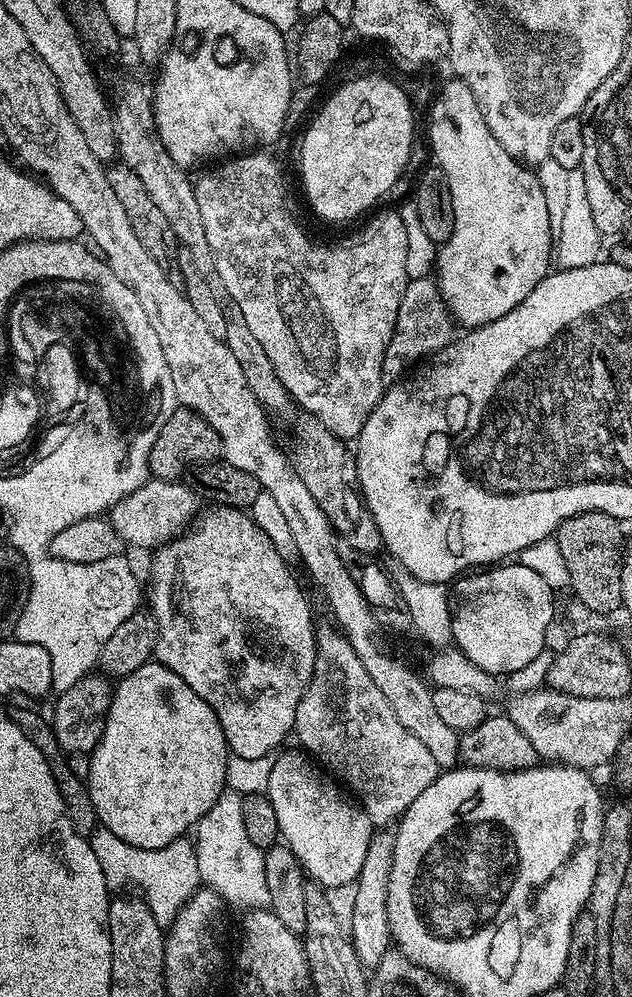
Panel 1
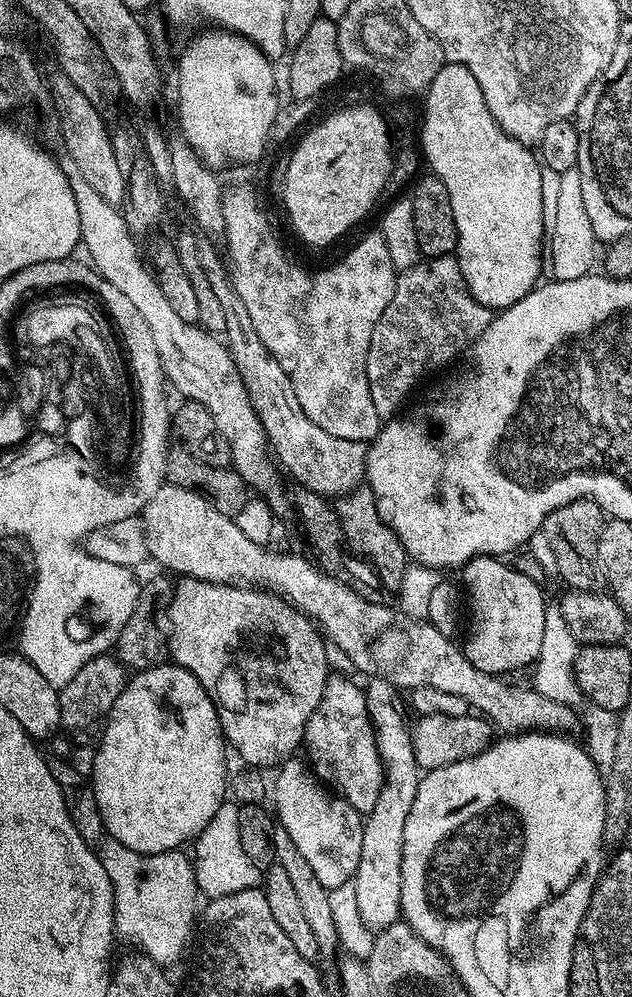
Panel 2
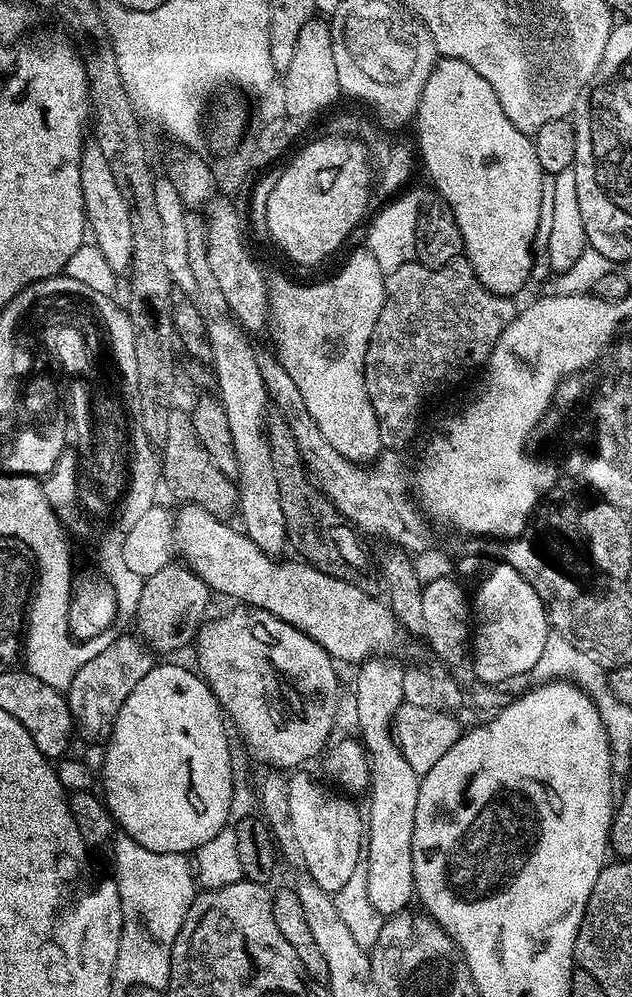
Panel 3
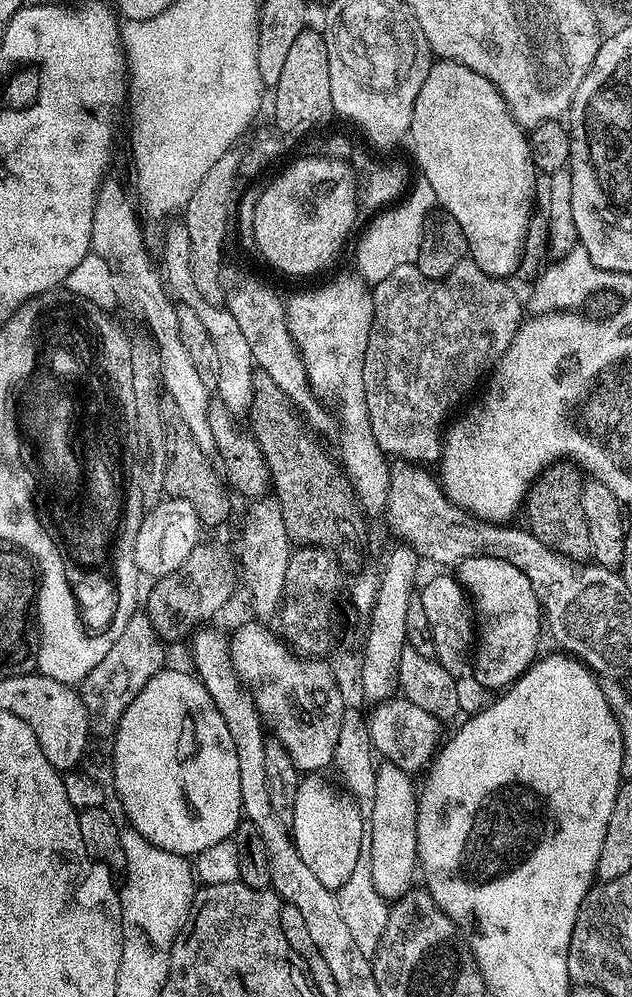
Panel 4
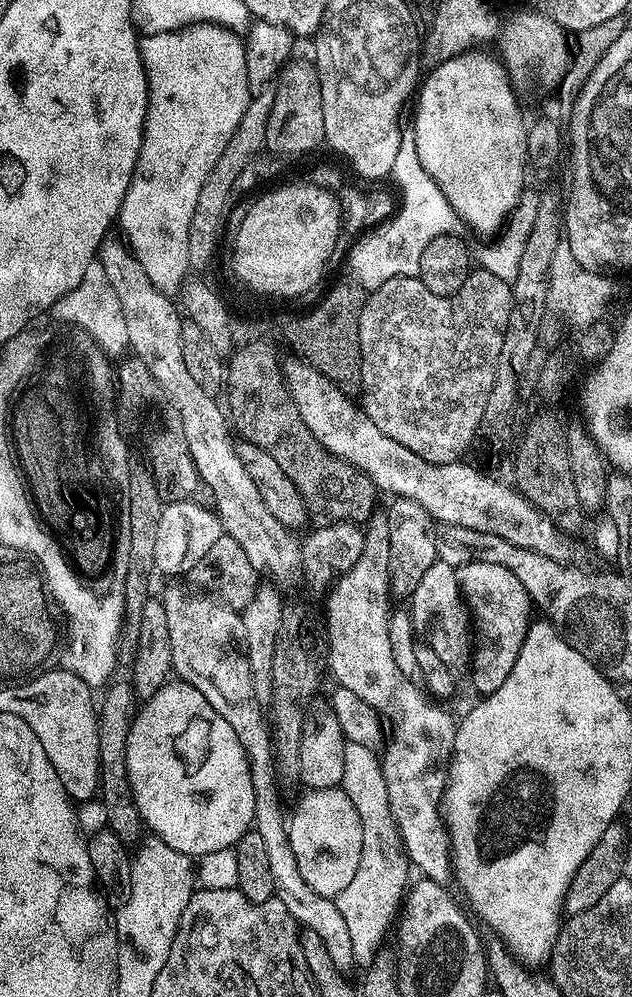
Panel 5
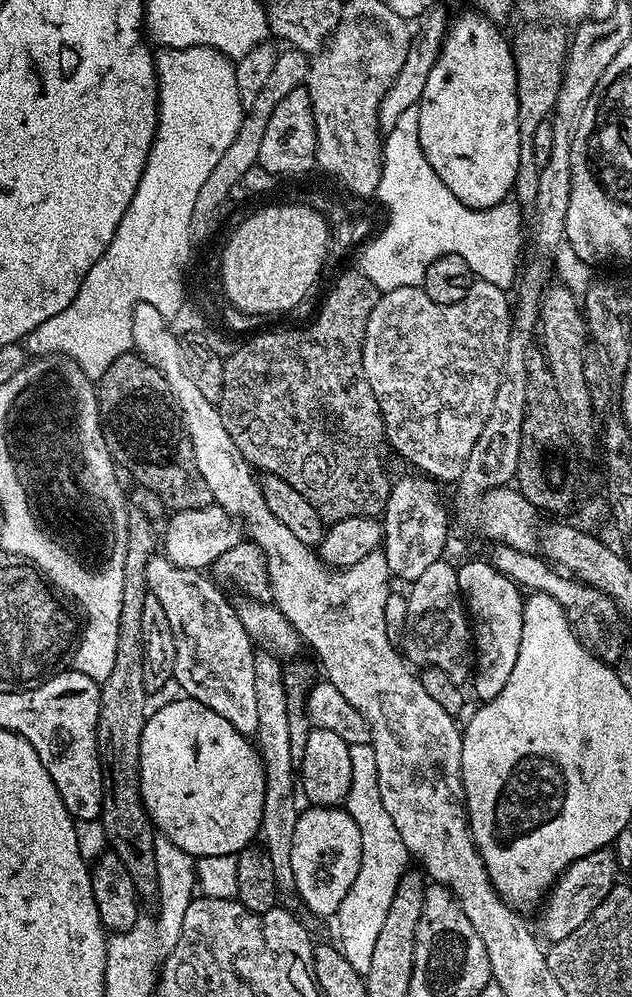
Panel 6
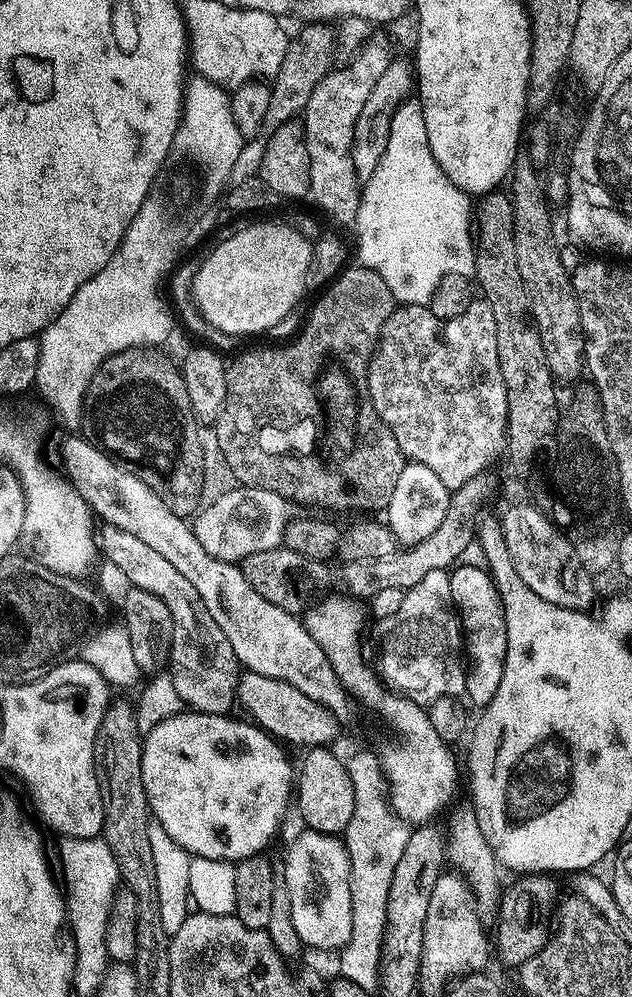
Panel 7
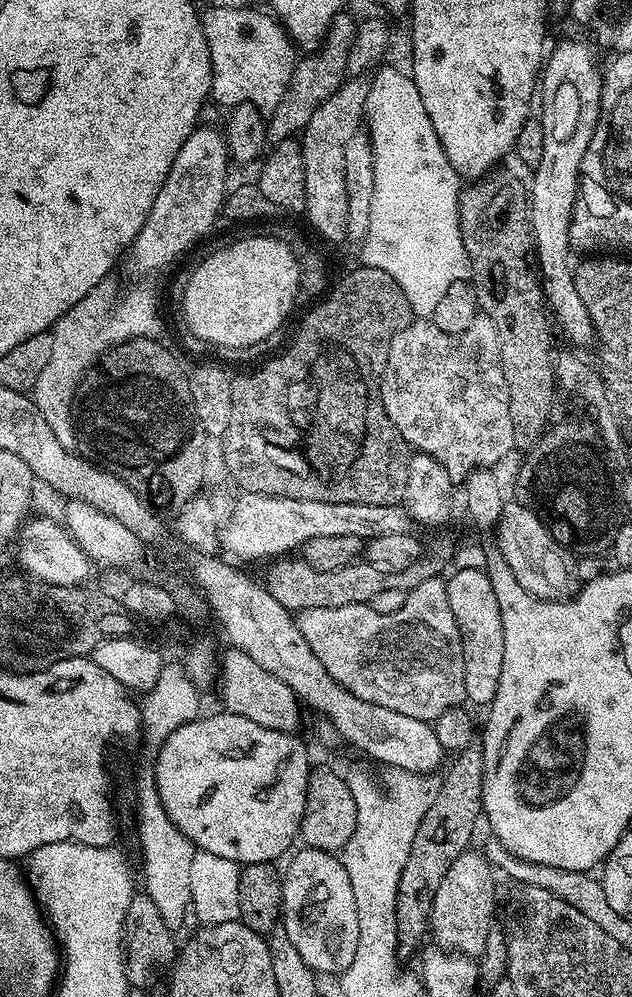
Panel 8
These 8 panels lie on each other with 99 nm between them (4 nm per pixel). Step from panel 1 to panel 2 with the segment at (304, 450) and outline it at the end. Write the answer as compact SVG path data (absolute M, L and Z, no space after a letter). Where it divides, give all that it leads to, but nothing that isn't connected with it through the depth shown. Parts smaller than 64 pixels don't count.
M367 486L355 488L347 496L341 496L335 501L336 515L344 531L344 543L355 555L368 561L374 569L375 579L380 579L384 588L389 588L392 594L399 593L402 577L406 574L410 563L408 551L402 546L398 534L378 514L376 499L372 489Z

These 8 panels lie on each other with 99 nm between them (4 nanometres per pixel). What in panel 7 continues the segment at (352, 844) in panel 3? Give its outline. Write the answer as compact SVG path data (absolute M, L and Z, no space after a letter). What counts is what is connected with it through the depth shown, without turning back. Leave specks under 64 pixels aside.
M303 830L292 840L284 856L282 875L290 890L291 917L301 945L339 950L350 938L350 858L339 835Z

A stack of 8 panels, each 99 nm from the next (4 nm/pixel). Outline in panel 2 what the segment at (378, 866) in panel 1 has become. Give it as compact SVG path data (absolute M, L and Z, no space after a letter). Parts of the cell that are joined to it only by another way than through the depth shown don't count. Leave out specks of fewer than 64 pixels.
M372 678L367 683L364 697L372 727L376 730L378 754L384 763L384 785L378 794L374 810L367 813L364 820L362 858L358 858L354 890L358 897L358 911L362 913L362 922L366 922L368 928L379 930L401 919L402 834L406 830L410 806L414 806L414 794L418 794L422 770L414 758L409 721L404 721L404 712L400 709L401 693L385 680Z

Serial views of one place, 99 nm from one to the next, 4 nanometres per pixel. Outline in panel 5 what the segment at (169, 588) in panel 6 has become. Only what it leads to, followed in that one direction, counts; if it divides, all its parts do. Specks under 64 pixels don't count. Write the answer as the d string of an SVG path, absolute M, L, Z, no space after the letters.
M172 588L162 596L164 609L166 610L166 626L170 626L170 646L172 647L172 670L179 679L185 680L194 690L199 690L202 698L230 722L234 729L234 734L238 734L238 742L242 742L242 750L246 750L246 758L250 766L250 782L254 788L254 818L252 819L254 831L262 834L262 839L268 852L268 865L270 875L274 877L275 899L282 901L286 910L294 917L300 928L315 930L322 937L322 942L326 945L326 951L330 954L330 962L334 964L338 971L348 974L354 968L356 959L354 950L350 946L350 933L346 927L346 921L342 919L342 914L338 914L338 906L335 899L316 894L310 890L306 884L306 878L302 878L302 873L298 870L298 858L294 858L294 850L290 850L290 838L288 837L288 820L286 819L286 808L280 805L280 788L276 775L276 759L272 753L272 733L269 721L266 719L265 709L258 702L254 694L254 678L250 674L250 662L248 653L244 650L244 639L246 630L244 629L243 615L235 608L229 608L227 604L219 599L208 596L191 596L188 592L183 592L180 588Z

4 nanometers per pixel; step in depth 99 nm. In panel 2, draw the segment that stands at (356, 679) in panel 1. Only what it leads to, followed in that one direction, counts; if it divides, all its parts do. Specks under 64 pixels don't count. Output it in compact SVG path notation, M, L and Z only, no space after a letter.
M329 675L322 702L318 702L314 714L310 714L310 722L306 722L303 747L308 748L307 759L316 777L331 791L343 796L358 813L374 810L384 785L384 763L378 754L376 730L372 727L361 685L344 676Z

